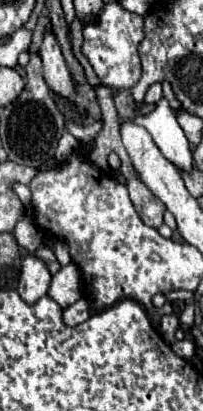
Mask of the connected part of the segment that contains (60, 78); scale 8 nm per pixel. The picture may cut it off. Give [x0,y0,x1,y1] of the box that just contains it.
[39,28,75,98]

